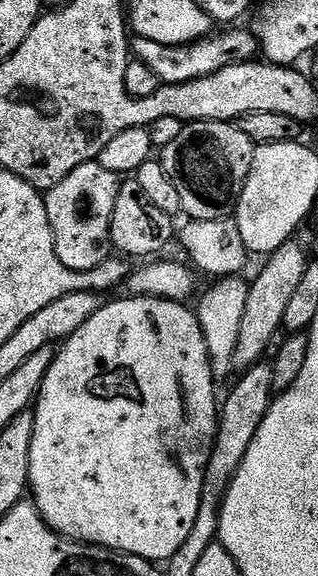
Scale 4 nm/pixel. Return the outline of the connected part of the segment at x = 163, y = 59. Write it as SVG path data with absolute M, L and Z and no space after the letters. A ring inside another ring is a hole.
M239 26L232 27L230 30L219 31L206 36L204 40L198 40L192 44L182 44L181 46L161 46L157 42L136 39L133 44L133 56L145 66L149 66L149 70L153 70L153 74L157 74L159 83L163 86L184 84L190 80L215 74L217 70L223 70L225 66L246 64L256 59L260 46L259 41L255 39L254 31L242 32Z

